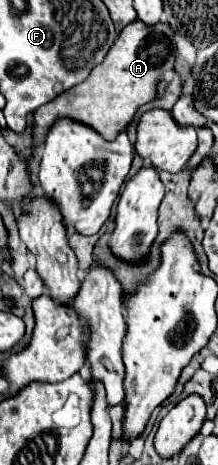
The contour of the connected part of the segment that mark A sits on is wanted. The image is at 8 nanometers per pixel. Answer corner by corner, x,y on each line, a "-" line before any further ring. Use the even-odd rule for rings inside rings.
134,21
126,29
122,29
122,33
118,35
116,43
108,51
106,59
92,69
92,73
90,73
90,77
86,81
82,81
80,85
72,87
68,93
62,93
60,97
56,97
56,101
50,101
48,105
42,105
40,109
34,111
32,147
40,147
42,145
44,137
48,135
48,129
58,121
58,117
68,117
72,121
86,121
86,125
92,125
92,129
98,129
98,133
104,139
116,139
118,133
122,133
130,125
130,121
134,119
136,111
144,103
150,103
156,97
158,79
166,71
174,69
174,41
170,39
170,35
172,35
172,29
168,25
164,25
164,23
148,27
142,21

